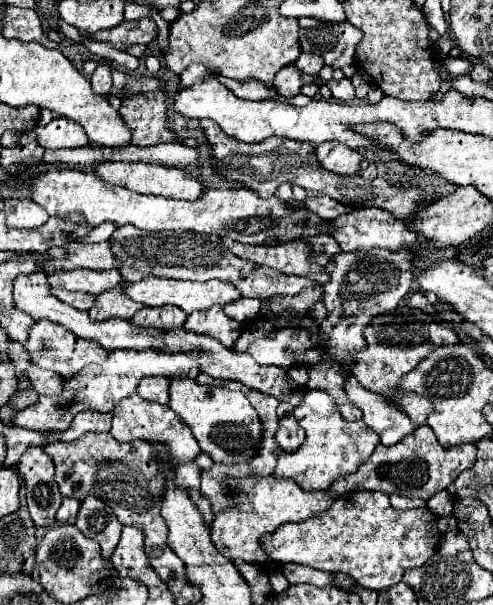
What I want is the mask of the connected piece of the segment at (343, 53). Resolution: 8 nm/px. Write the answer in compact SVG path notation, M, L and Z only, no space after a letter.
M312 17L298 19L298 25L300 51L320 55L324 65L340 69L348 79L352 79L354 71L350 71L350 67L354 65L354 47L362 39L362 31L358 31L348 21L330 23Z

